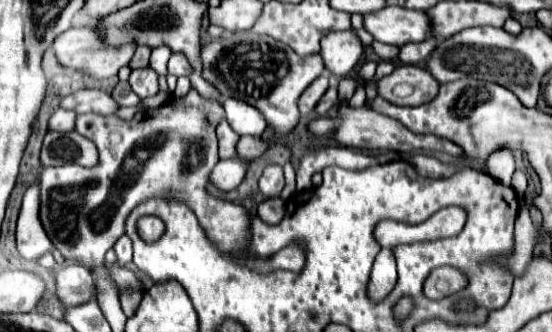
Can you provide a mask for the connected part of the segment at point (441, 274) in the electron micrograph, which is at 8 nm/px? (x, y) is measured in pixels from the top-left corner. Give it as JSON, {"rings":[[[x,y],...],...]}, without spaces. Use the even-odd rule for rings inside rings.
{"rings":[[[438,267],[428,275],[423,285],[424,295],[428,299],[440,300],[442,297],[448,297],[448,293],[458,293],[468,285],[468,283],[462,283],[466,281],[466,277],[468,275],[462,269]]]}

